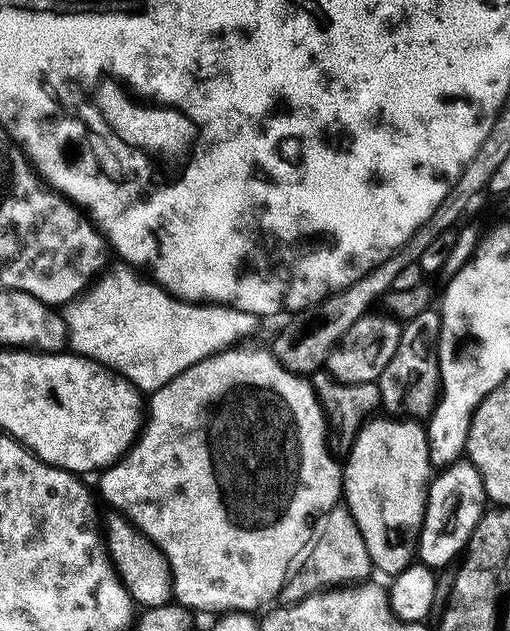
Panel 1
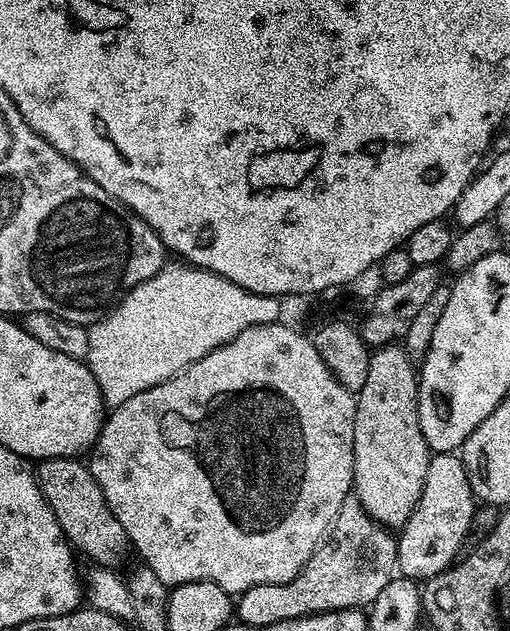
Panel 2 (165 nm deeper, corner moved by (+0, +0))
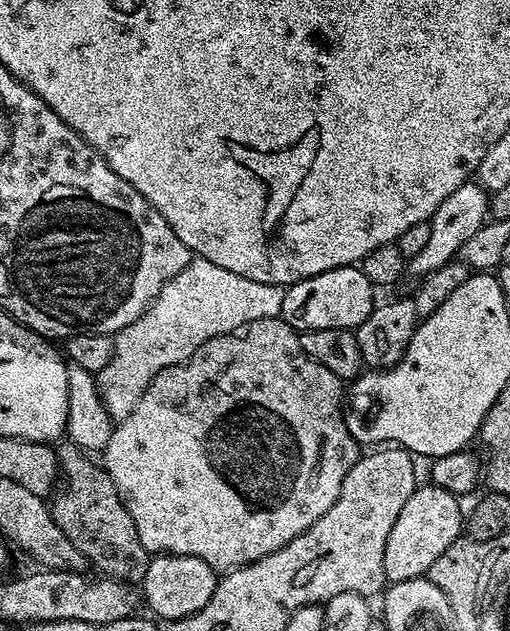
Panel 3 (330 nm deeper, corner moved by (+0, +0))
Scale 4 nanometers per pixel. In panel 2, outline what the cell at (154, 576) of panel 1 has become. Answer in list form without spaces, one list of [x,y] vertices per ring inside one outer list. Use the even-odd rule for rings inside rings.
[[[70,456],[39,461],[34,468],[36,481],[40,483],[42,494],[50,506],[50,510],[54,510],[54,518],[58,522],[58,526],[62,526],[64,537],[68,539],[68,543],[72,545],[73,549],[77,553],[85,552],[93,560],[91,562],[93,565],[115,569],[118,566],[116,564],[122,563],[124,555],[130,552],[130,541],[126,530],[122,530],[122,522],[118,522],[118,518],[114,518],[114,510],[110,510],[110,506],[102,494],[102,486],[98,486],[91,467],[85,461],[83,464],[82,461],[83,459]]]

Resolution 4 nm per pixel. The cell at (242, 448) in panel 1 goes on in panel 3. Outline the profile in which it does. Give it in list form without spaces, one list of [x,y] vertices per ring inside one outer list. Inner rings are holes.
[[[279,316],[262,318],[228,335],[210,338],[194,350],[188,360],[162,370],[153,378],[138,399],[133,412],[115,425],[112,436],[102,451],[102,467],[113,479],[126,510],[134,520],[142,546],[149,554],[202,558],[202,562],[223,574],[282,550],[290,541],[314,526],[322,514],[330,510],[330,506],[334,506],[346,482],[346,474],[350,474],[350,466],[354,466],[354,462],[362,455],[361,445],[350,434],[349,421],[344,420],[344,412],[340,409],[343,400],[346,400],[345,385],[337,376],[330,374],[326,366],[314,362],[314,358],[302,350],[297,332]]]

